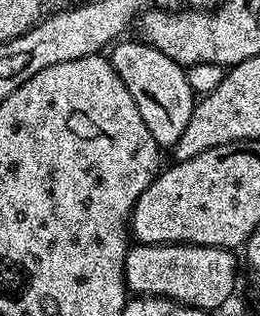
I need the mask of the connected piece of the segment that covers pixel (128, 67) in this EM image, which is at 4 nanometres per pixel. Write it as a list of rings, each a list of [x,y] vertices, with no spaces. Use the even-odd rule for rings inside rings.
[[[120,39],[110,46],[109,60],[113,71],[117,71],[125,87],[129,87],[129,95],[133,95],[133,103],[137,103],[137,111],[141,111],[149,135],[153,135],[159,146],[173,147],[177,139],[181,139],[181,131],[185,131],[197,100],[197,94],[189,87],[187,69],[169,59],[169,55],[161,55],[157,47],[142,39],[127,40]]]

